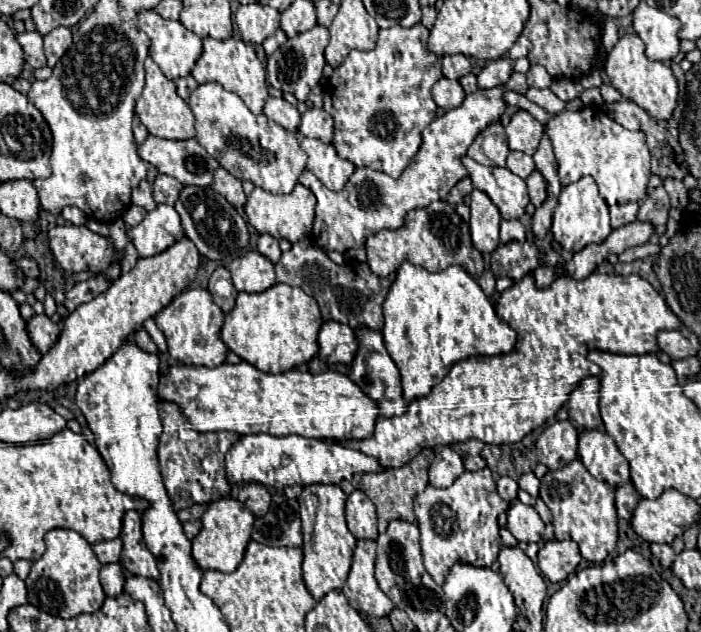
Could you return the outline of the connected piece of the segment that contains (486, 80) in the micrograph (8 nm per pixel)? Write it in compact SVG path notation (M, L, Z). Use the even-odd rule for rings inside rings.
M494 59L478 73L478 89L492 89L506 85L512 75L512 59Z

